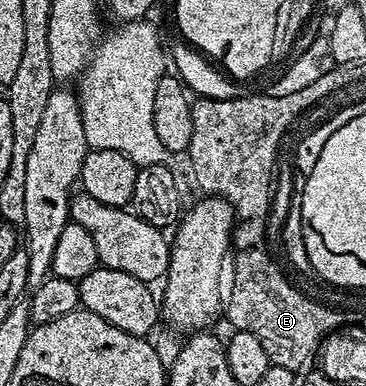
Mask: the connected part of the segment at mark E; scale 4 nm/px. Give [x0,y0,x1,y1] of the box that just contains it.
[187,80,342,370]

